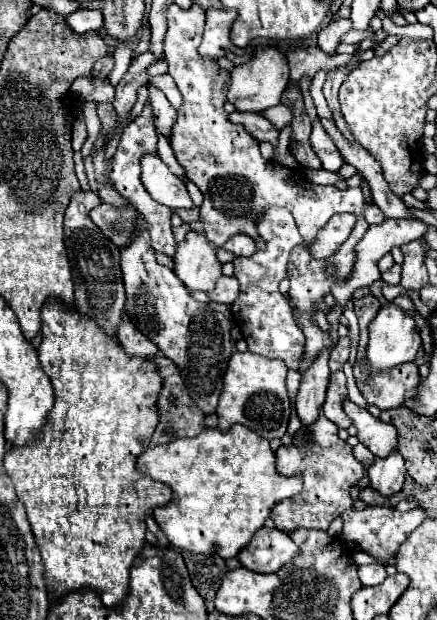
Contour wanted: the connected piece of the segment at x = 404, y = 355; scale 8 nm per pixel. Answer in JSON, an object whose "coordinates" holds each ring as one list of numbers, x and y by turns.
{"coordinates":[[396,304,380,306,376,318,368,326,370,342,368,342,368,362,374,370,388,370,392,366,412,362,420,350,420,334,414,322,412,312,404,312]]}

